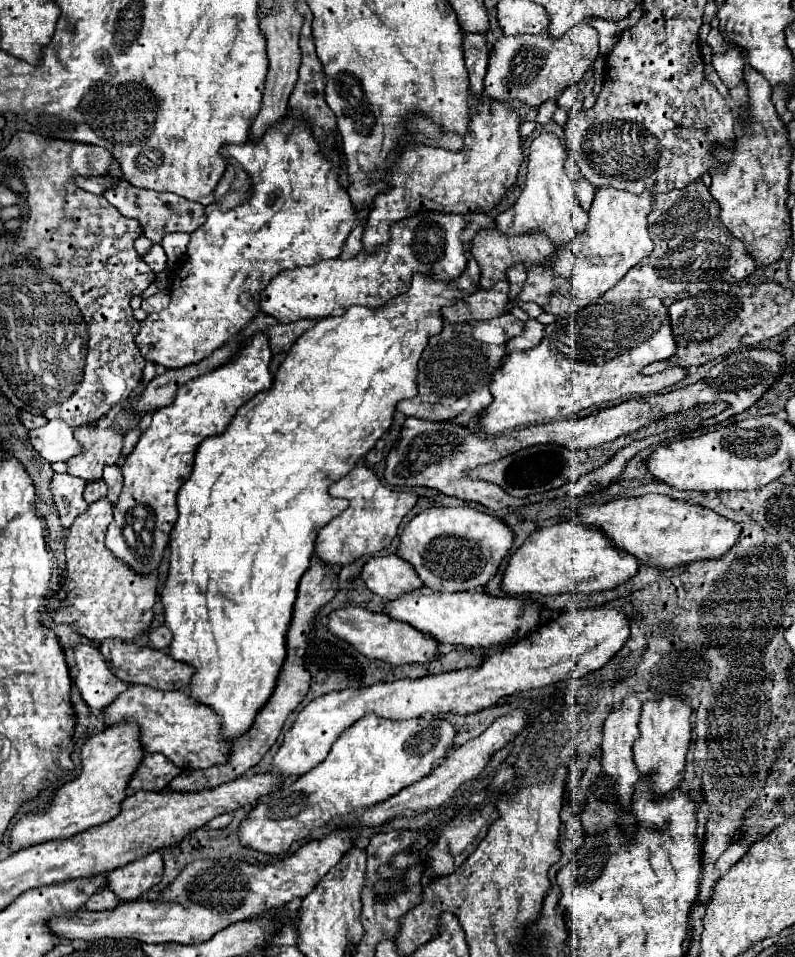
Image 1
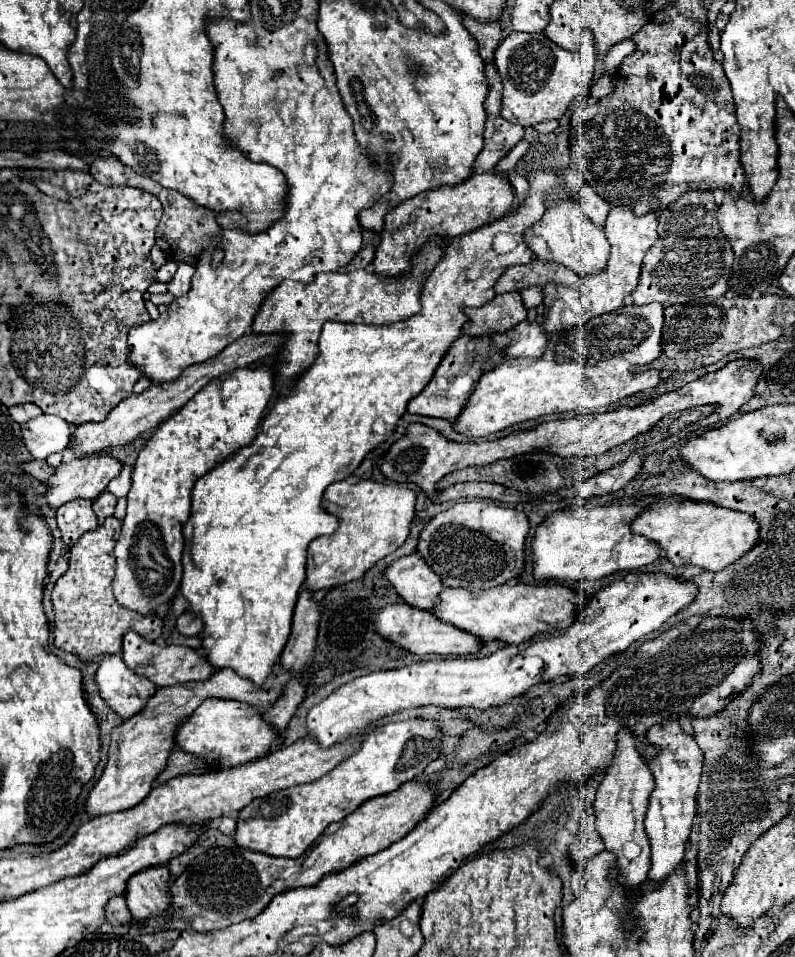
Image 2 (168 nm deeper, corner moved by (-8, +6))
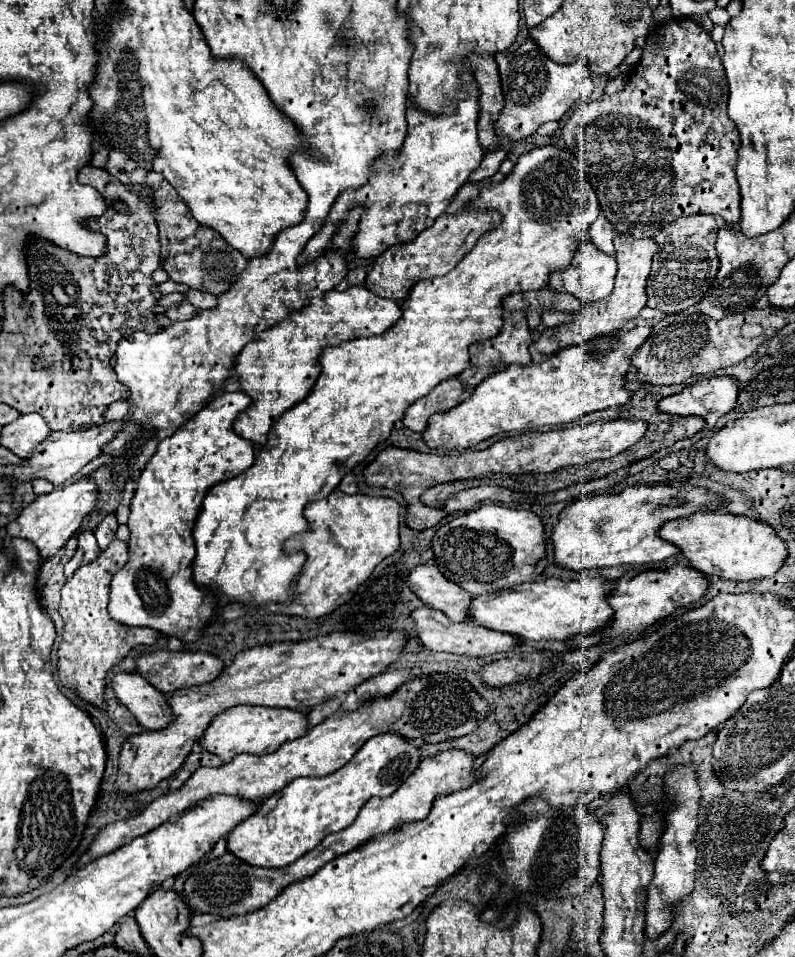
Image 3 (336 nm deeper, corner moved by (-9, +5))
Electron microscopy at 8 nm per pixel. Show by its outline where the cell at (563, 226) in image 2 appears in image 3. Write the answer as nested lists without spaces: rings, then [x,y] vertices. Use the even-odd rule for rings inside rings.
[[[585,242],[575,250],[571,266],[551,276],[549,286],[555,292],[573,294],[581,304],[591,304],[613,292],[615,272],[615,258],[597,250],[593,242]]]

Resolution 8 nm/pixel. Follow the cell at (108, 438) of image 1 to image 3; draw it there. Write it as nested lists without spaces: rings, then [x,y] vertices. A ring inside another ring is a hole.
[[[81,478],[79,482],[63,488],[63,490],[53,490],[51,494],[39,496],[35,502],[31,502],[13,522],[7,524],[7,536],[5,536],[5,546],[9,546],[9,542],[13,538],[25,538],[29,542],[33,542],[39,550],[39,554],[43,558],[53,558],[63,546],[65,542],[79,530],[83,518],[93,510],[93,506],[97,504],[97,492],[95,492],[95,484],[91,484],[91,478]]]

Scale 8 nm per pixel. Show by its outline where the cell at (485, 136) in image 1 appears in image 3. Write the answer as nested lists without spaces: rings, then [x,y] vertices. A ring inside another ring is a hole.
[[[463,210],[455,216],[439,216],[433,226],[429,226],[425,232],[421,232],[413,242],[409,244],[397,244],[385,250],[371,266],[371,272],[365,278],[365,288],[371,290],[375,296],[381,298],[391,298],[395,302],[403,302],[411,288],[427,278],[443,276],[455,264],[461,260],[463,254],[467,254],[479,236],[483,232],[495,228],[499,224],[499,214],[497,212],[477,212],[477,210]]]

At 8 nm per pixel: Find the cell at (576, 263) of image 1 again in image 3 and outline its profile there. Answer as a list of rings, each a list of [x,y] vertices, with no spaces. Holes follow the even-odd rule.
[[[617,234],[615,236],[615,258],[617,258],[617,276],[615,276],[615,288],[611,292],[609,298],[601,300],[601,302],[593,302],[593,304],[585,304],[577,314],[573,314],[571,322],[561,324],[557,328],[545,330],[537,342],[531,344],[529,354],[533,358],[533,362],[545,360],[545,356],[551,356],[555,352],[559,352],[559,348],[571,348],[573,344],[583,344],[595,336],[605,336],[605,334],[613,334],[615,330],[621,330],[623,326],[627,326],[631,320],[635,320],[639,316],[639,312],[645,308],[647,304],[647,294],[645,294],[645,280],[649,276],[651,270],[651,260],[657,252],[657,244],[653,238],[641,238],[635,240],[629,234]]]

